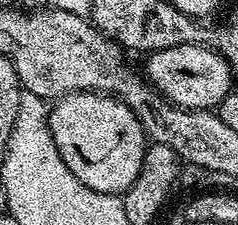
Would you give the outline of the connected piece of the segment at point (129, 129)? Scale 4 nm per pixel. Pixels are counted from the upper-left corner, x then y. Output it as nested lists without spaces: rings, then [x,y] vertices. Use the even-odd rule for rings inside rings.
[[[93,91],[67,93],[49,108],[48,122],[52,141],[56,141],[56,149],[60,149],[60,157],[64,157],[64,165],[72,169],[76,181],[88,185],[88,189],[96,189],[96,193],[116,196],[121,196],[130,188],[132,181],[136,181],[136,173],[140,173],[148,140],[136,113],[132,113],[132,109],[128,109],[128,105],[124,105],[121,99]]]

